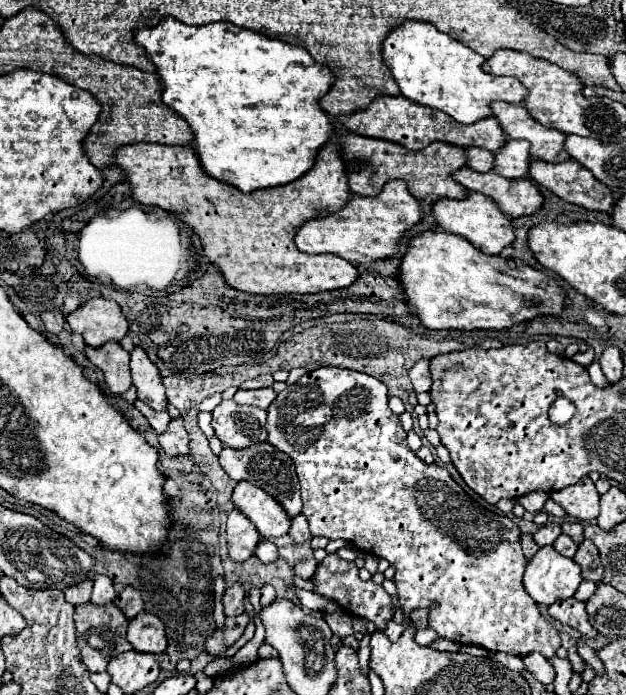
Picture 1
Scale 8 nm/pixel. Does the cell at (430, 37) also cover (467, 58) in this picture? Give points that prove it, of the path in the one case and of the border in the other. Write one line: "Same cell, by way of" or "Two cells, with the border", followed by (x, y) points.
Same cell, by way of (441, 53), (460, 51)

